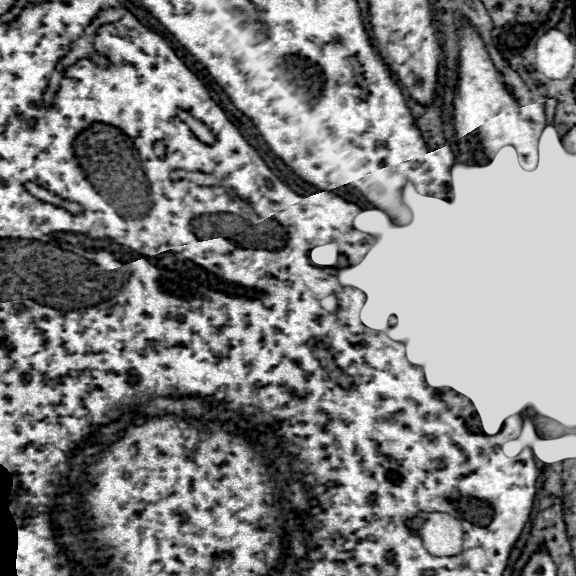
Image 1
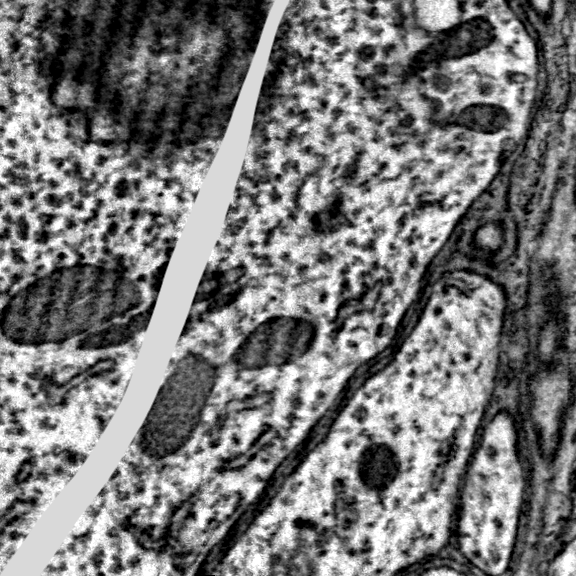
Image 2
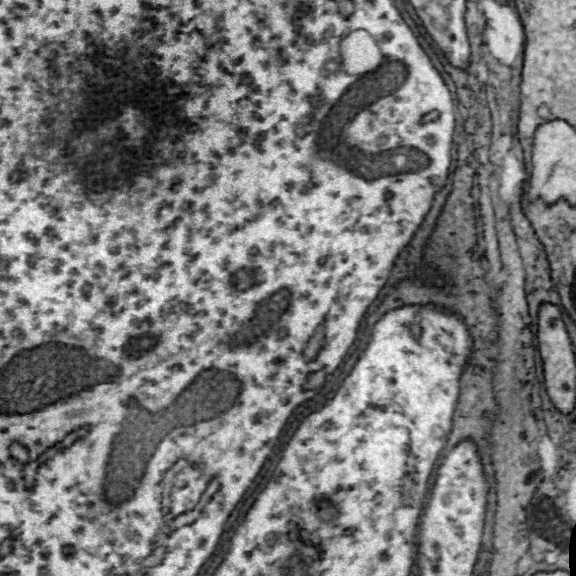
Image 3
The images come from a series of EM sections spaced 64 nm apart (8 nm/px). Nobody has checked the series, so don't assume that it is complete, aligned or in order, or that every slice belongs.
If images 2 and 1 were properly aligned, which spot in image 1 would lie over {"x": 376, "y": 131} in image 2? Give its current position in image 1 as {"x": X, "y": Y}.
{"x": 374, "y": 419}

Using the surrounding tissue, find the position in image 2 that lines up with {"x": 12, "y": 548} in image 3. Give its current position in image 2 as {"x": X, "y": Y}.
{"x": 33, "y": 468}

